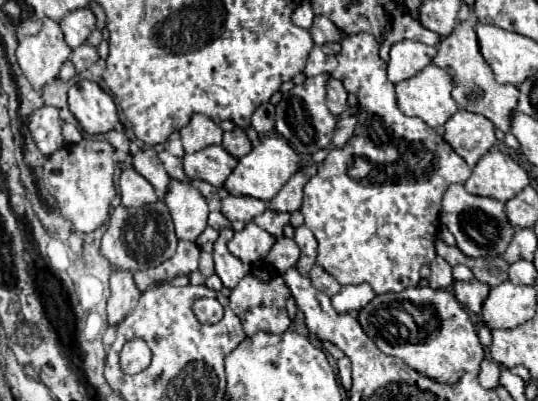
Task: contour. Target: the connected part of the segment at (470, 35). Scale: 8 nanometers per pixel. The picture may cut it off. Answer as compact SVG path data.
M459 22L453 28L453 32L439 42L437 54L433 56L433 64L443 68L451 76L453 80L451 96L459 108L481 114L489 118L495 124L495 128L509 132L509 116L511 116L511 110L517 108L519 90L511 84L497 84L491 68L479 54L479 42L475 36L475 28L469 22Z

